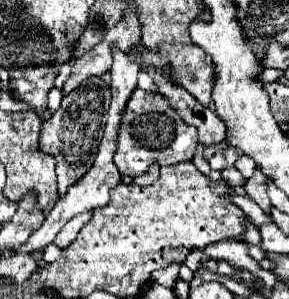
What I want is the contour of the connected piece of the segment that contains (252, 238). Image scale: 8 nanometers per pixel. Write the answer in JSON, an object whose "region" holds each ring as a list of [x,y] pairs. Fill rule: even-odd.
{"region":[[[249,217],[245,218],[244,228],[244,240],[250,245],[261,246],[260,232]]]}

